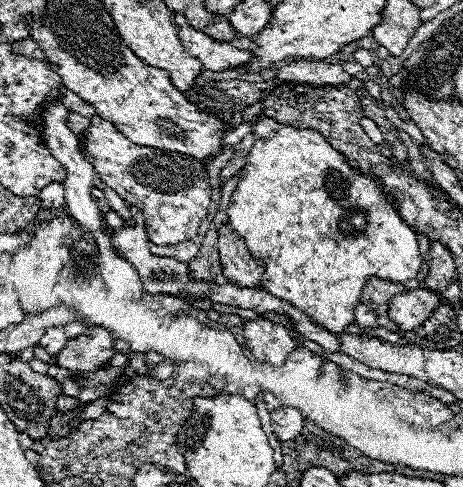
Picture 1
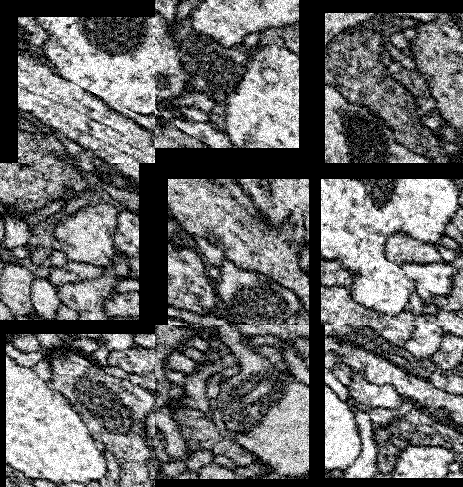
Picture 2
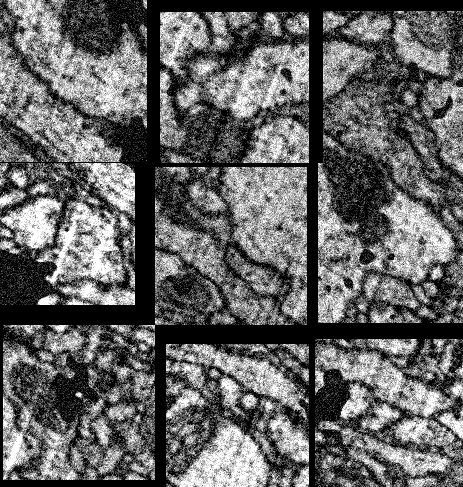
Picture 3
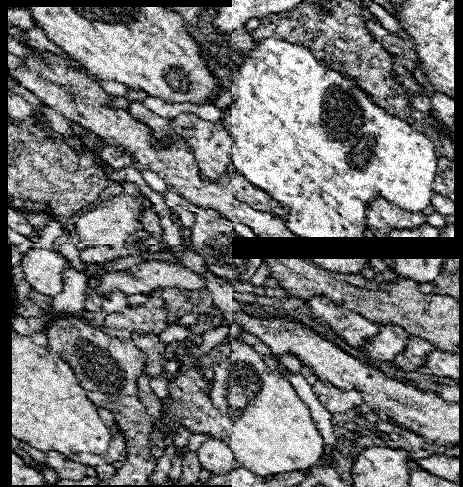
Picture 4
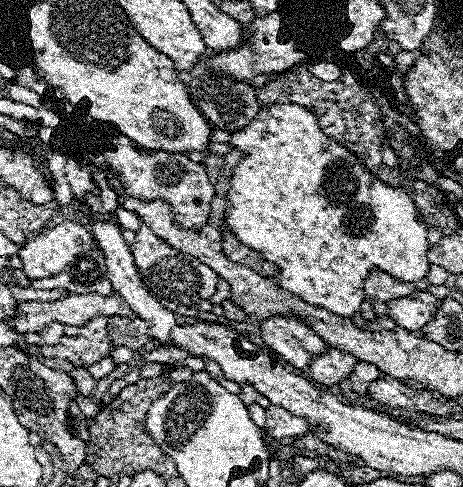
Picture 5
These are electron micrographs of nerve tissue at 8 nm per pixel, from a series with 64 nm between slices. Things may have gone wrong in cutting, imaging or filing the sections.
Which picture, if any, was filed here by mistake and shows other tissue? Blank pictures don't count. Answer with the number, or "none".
none

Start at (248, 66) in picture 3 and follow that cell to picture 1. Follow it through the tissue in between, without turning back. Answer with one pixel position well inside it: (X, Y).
(345, 7)

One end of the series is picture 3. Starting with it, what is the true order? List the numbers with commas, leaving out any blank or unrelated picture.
3, 2, 4, 5, 1

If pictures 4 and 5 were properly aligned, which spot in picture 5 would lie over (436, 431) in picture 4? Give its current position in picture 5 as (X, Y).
(386, 457)

